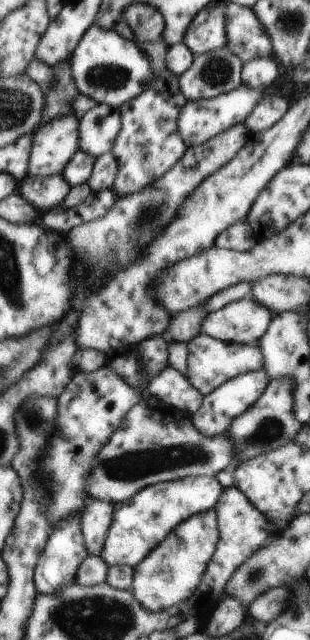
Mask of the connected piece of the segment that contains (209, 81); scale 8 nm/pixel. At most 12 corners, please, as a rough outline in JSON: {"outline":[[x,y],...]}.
{"outline":[[225,46],[194,56],[178,76],[188,101],[242,84],[243,65]]}

